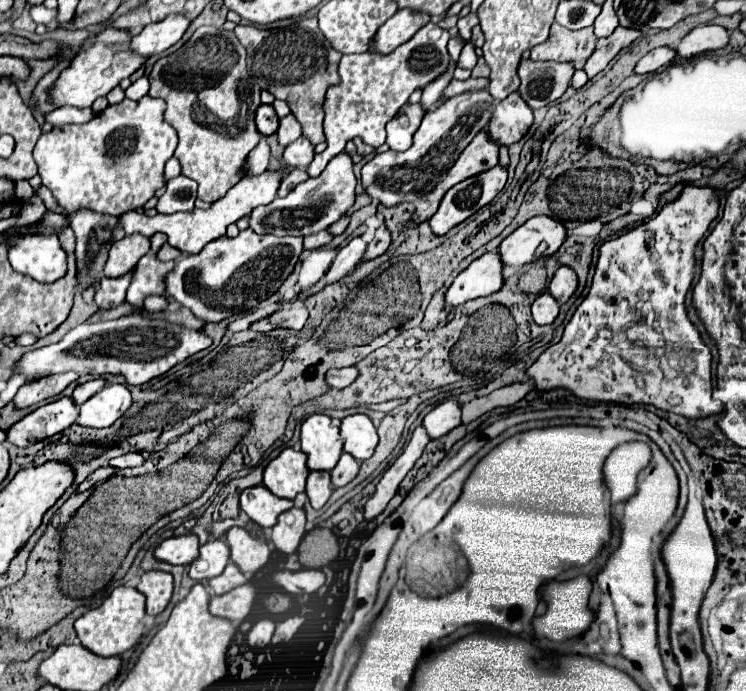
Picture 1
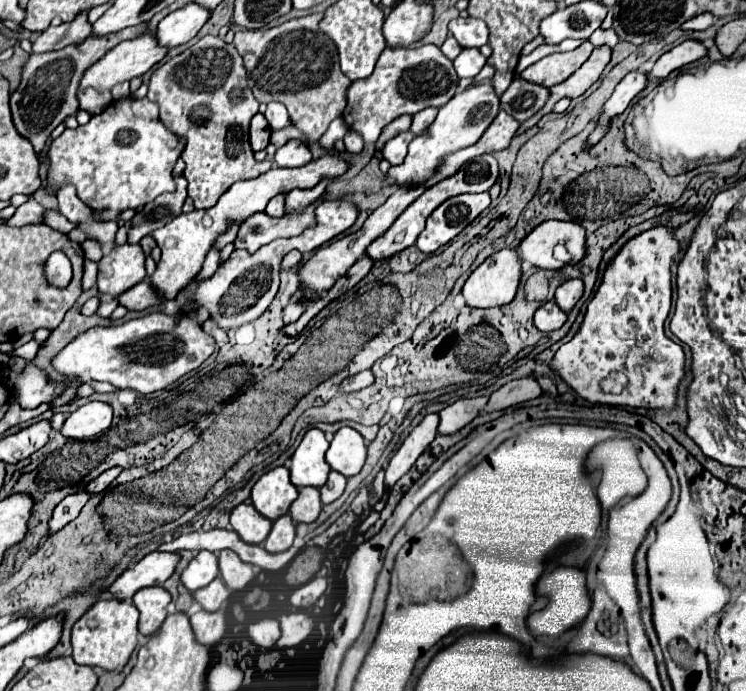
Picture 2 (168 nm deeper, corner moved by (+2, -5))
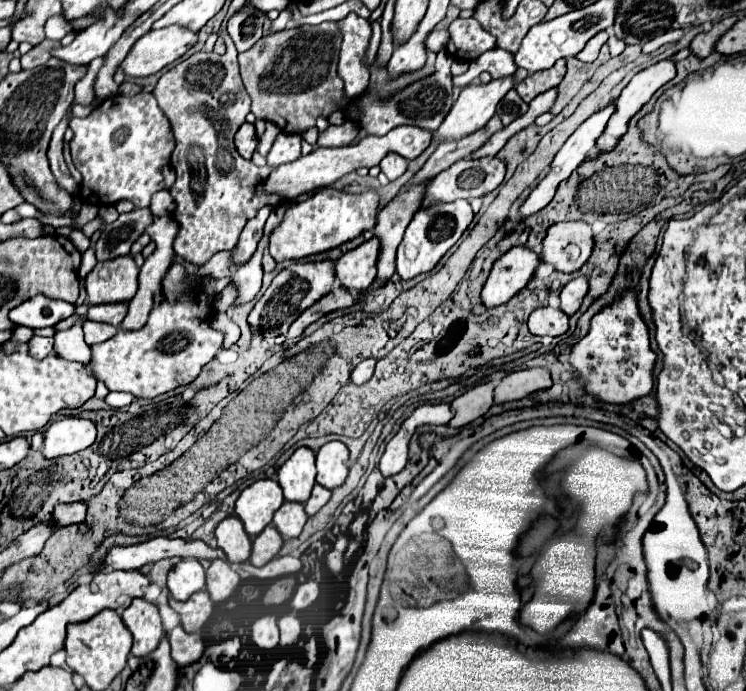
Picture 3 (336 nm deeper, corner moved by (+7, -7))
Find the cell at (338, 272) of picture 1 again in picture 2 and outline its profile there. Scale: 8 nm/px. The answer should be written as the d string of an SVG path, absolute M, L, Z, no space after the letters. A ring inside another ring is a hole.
M291 299L291 303L287 305L287 309L285 309L285 317L283 317L283 323L285 325L289 325L289 323L293 323L293 321L297 321L299 319L299 315L303 313L303 305L299 305L299 301L295 301L295 299Z

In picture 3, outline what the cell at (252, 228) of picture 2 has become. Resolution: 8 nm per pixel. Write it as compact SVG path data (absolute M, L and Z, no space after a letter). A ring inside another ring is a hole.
M232 251L216 253L206 265L194 273L194 295L180 299L176 305L168 303L166 297L152 307L148 323L138 331L120 329L112 339L96 343L92 349L90 363L84 365L98 381L104 381L110 391L126 391L134 397L154 399L180 385L188 385L200 373L200 369L218 353L222 347L222 333L208 327L210 307L206 305L206 293L202 293L204 275L226 277L236 271L232 265Z

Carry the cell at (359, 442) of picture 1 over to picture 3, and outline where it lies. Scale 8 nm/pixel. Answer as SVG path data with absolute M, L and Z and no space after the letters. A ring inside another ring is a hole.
M330 441L322 445L316 453L316 467L318 467L316 481L328 489L342 485L350 473L348 455L350 451L342 441Z

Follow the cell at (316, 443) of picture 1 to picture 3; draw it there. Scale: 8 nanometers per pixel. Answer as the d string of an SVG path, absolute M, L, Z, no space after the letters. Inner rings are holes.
M298 447L278 469L278 481L286 501L306 501L316 485L316 453L310 447Z

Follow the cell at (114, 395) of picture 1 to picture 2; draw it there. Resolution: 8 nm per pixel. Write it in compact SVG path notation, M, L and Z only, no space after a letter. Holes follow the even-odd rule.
M101 401L87 403L65 419L61 427L61 435L67 439L79 439L79 441L91 439L103 433L105 429L109 429L111 417L113 417L113 409L107 403L101 403Z

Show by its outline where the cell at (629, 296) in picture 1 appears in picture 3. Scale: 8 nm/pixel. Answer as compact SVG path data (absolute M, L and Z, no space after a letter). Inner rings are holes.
M628 287L592 317L588 335L570 351L570 365L576 369L588 395L604 403L624 405L652 393L656 357L658 355L650 347L650 329L640 315L638 289Z

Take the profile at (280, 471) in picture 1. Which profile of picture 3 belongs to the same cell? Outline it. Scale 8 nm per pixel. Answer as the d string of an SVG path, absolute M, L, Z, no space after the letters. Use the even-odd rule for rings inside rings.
M258 479L240 493L234 513L244 521L248 535L256 537L266 525L272 523L272 517L282 503L284 495L280 483L276 479Z

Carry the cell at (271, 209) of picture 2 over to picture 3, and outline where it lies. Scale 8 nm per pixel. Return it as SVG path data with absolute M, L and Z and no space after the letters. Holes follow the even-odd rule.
M266 205L266 207L262 207L262 209L258 211L258 215L256 215L254 219L250 219L250 221L246 223L246 227L244 227L242 235L240 235L240 241L238 241L238 245L236 245L238 251L236 251L234 261L236 261L238 265L246 263L246 261L252 257L252 253L256 251L258 239L262 237L262 227L264 227L270 211L272 211L272 207Z

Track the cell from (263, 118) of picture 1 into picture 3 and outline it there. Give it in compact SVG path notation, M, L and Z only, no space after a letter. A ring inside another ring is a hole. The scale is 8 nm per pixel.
M244 123L244 125L238 129L234 143L236 143L236 149L240 151L240 155L242 155L244 159L250 159L252 153L254 153L254 149L256 149L256 145L258 145L256 127L254 127L252 123Z

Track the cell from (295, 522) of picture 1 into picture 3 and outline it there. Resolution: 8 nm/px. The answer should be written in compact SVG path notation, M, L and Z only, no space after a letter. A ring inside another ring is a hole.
M268 525L260 535L254 537L250 561L252 561L256 567L266 565L268 561L272 561L272 559L278 555L282 543L284 543L284 539L282 539L280 531L276 531L274 525Z

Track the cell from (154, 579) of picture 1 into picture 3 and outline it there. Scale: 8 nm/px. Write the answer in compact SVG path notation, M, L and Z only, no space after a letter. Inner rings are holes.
M138 597L122 613L122 619L134 637L132 655L144 657L158 647L164 631L162 631L160 611L154 603L146 601L144 597Z

